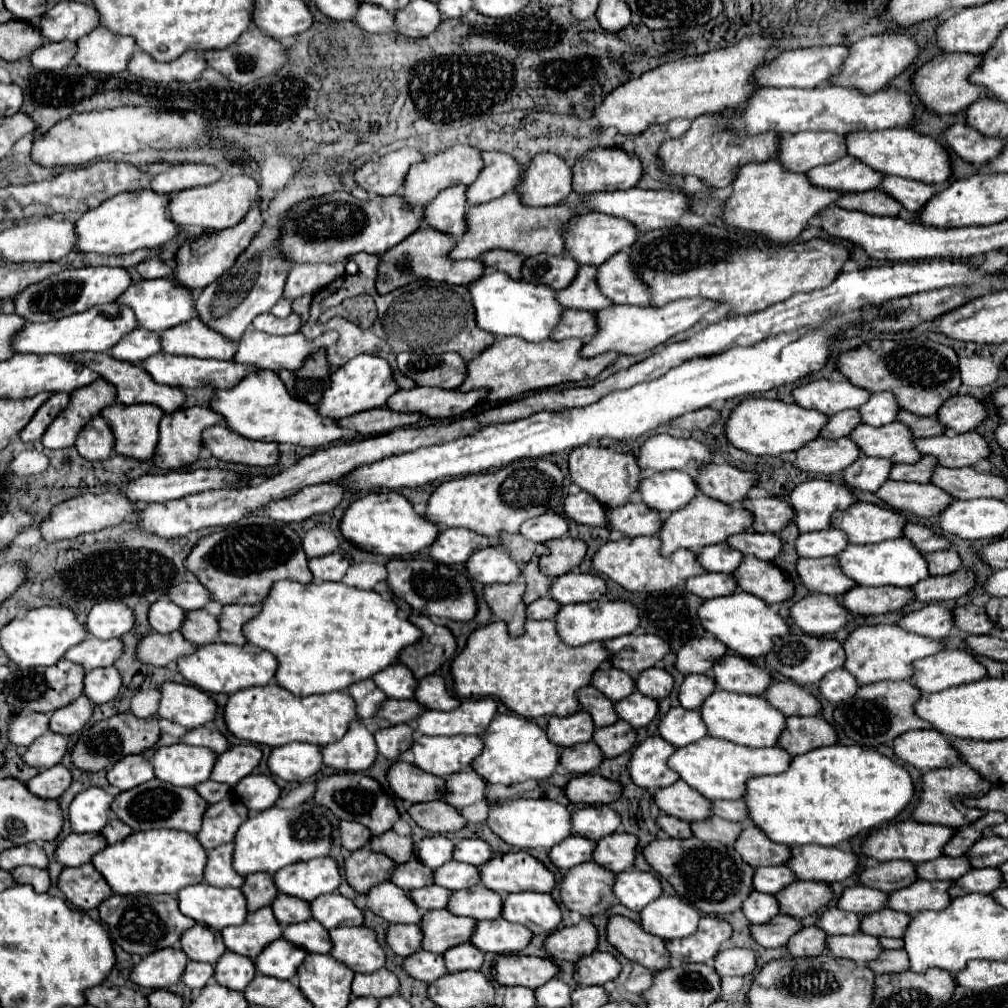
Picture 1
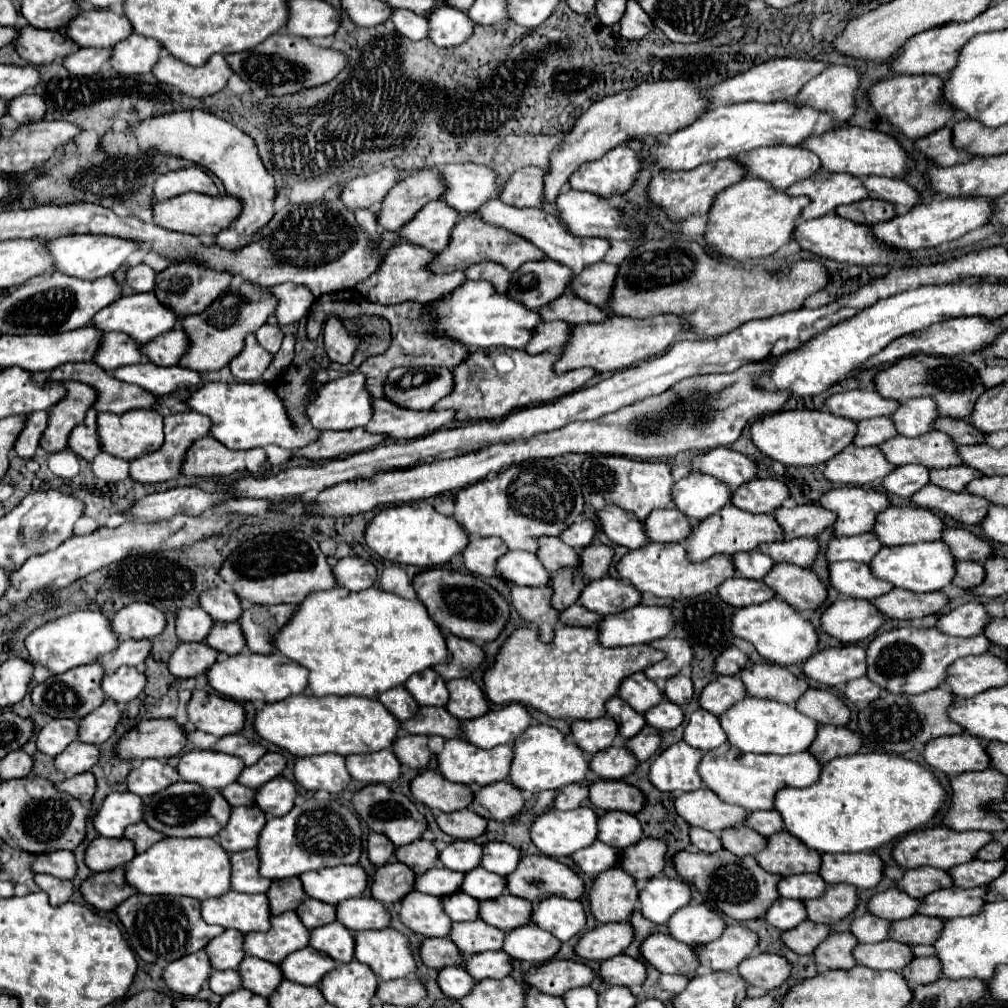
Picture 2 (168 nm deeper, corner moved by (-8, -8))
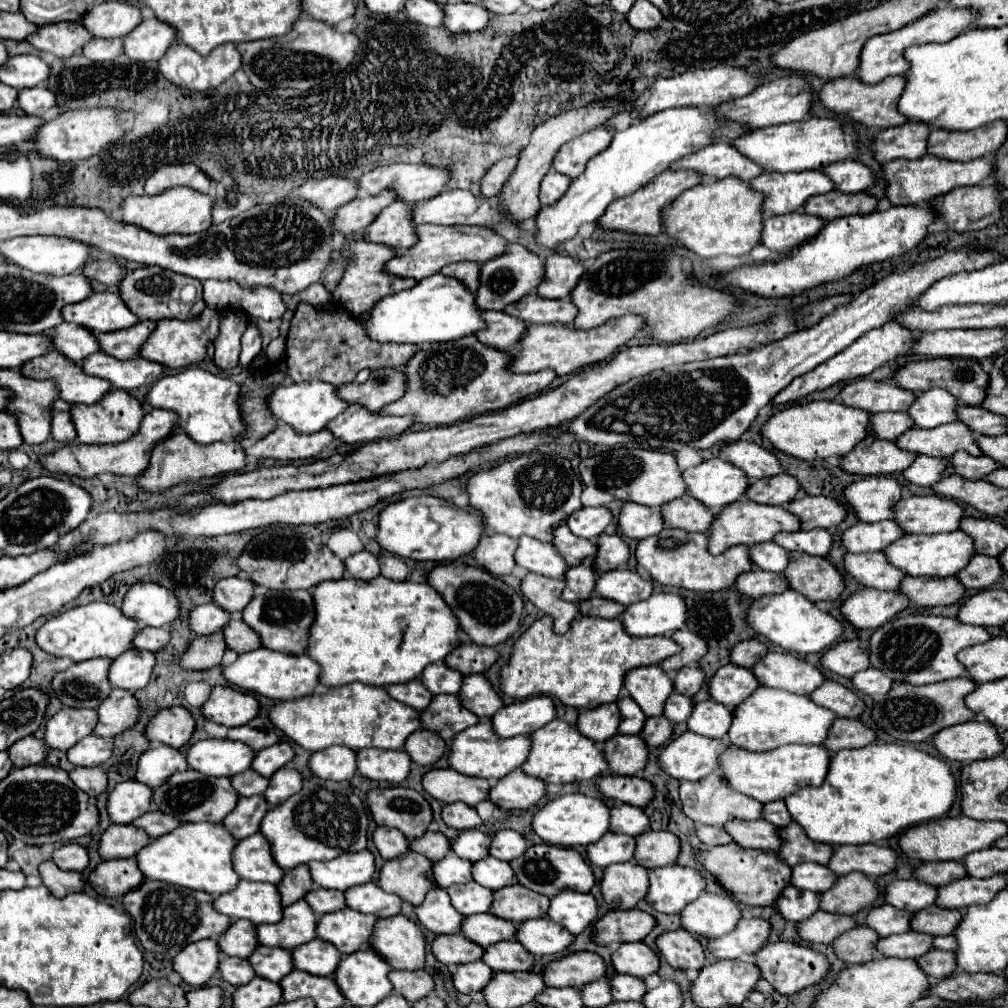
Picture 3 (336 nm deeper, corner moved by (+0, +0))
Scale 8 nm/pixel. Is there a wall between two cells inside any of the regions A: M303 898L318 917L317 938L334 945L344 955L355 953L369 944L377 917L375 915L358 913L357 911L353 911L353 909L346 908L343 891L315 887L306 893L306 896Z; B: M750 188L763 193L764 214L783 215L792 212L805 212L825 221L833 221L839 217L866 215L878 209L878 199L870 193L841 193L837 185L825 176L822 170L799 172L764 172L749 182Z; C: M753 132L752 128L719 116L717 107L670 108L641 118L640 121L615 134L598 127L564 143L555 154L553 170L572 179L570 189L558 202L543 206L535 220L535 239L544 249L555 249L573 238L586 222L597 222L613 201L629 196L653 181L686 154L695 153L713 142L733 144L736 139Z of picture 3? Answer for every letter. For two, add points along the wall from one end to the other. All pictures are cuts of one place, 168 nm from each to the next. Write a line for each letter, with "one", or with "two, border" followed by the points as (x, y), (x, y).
A: two, border (345, 908), (326, 912), (318, 917)
B: two, border (836, 190), (829, 190), (810, 196), (805, 201), (803, 211)
C: two, border (613, 134), (606, 148), (593, 156), (586, 163), (582, 172), (572, 179)

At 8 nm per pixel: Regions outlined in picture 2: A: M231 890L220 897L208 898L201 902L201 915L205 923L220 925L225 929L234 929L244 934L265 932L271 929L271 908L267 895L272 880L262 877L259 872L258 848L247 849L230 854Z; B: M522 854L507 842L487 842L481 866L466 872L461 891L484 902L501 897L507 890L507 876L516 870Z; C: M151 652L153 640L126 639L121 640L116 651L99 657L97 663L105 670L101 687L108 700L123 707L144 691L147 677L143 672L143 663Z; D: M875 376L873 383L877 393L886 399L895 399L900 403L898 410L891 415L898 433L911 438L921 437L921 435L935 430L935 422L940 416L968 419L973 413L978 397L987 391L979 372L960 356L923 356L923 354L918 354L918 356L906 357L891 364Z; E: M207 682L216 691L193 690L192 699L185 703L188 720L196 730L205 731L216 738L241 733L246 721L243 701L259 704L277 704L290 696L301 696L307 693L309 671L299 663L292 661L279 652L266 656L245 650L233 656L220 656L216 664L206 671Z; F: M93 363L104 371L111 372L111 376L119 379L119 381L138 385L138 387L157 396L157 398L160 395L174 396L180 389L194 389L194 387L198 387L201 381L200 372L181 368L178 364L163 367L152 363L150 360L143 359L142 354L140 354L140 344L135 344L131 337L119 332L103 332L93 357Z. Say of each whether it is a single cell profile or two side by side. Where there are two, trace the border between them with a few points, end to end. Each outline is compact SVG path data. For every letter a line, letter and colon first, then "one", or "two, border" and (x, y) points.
A: two, border (231, 890), (249, 893), (262, 892), (264, 894)
B: two, border (481, 866), (494, 872), (506, 876)
C: two, border (142, 667), (122, 664), (110, 673), (105, 674)
D: two, border (900, 404), (907, 398), (931, 396), (936, 403), (936, 408), (940, 415)
E: two, border (216, 693), (229, 698), (241, 702)
F: two, border (144, 359), (133, 364), (118, 366), (110, 371)

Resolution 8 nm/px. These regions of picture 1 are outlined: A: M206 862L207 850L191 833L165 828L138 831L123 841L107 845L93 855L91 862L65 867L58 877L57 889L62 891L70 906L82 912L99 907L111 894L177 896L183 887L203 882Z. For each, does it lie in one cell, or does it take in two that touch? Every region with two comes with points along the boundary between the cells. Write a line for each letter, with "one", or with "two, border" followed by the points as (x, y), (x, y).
A: two, border (91, 862), (90, 864), (101, 875), (112, 893)

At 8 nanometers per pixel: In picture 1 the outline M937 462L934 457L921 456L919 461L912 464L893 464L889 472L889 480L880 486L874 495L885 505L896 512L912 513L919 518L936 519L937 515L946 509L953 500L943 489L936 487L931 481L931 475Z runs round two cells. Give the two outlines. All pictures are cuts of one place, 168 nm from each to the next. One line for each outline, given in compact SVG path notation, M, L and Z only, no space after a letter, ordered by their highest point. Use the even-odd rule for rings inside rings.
M921 456L912 464L893 464L889 472L889 480L914 483L928 483L937 462L934 457Z
M886 480L874 495L896 512L912 513L919 518L936 519L953 500L943 489L933 483L914 483Z

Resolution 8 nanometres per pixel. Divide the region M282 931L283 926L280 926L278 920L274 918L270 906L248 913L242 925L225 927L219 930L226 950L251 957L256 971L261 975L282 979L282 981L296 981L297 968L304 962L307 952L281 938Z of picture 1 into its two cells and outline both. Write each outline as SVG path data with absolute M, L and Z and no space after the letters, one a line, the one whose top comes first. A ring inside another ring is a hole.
M270 906L248 913L242 925L219 930L227 951L251 957L252 960L266 945L281 938L283 926L274 918Z
M280 938L266 945L253 962L256 971L261 975L282 981L296 981L297 968L304 962L305 957L307 952L304 949Z

